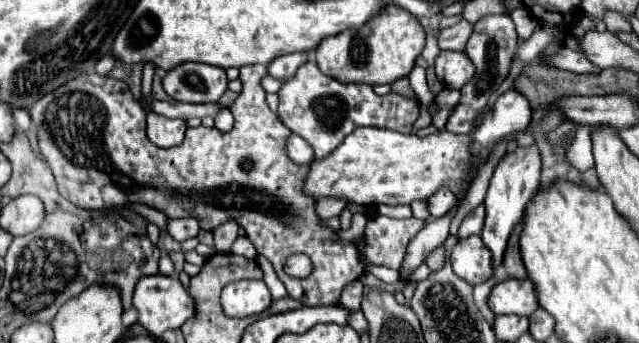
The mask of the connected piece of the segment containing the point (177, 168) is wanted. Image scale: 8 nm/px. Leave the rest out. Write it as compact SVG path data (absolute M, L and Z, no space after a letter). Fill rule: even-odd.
M245 65L239 71L243 89L229 107L235 117L235 127L227 133L221 133L215 127L207 129L199 125L187 129L183 143L169 149L159 149L147 139L143 123L145 109L133 99L127 83L113 77L101 77L97 73L85 73L41 97L33 109L29 109L33 131L37 133L39 153L49 163L59 193L77 207L87 211L105 211L111 207L145 203L147 207L163 211L169 219L195 217L205 231L213 231L225 221L235 221L247 231L247 237L255 245L257 253L265 255L273 263L275 273L283 281L289 297L309 307L339 303L343 287L365 271L361 253L353 241L343 241L337 237L337 233L319 225L315 201L303 193L303 179L309 167L297 165L285 155L285 139L289 139L291 131L265 103L261 79L267 75L267 65ZM243 159L251 161L249 171L241 169ZM293 253L305 253L311 257L315 269L307 279L293 279L281 271L287 257Z

